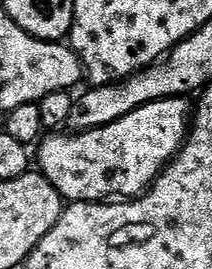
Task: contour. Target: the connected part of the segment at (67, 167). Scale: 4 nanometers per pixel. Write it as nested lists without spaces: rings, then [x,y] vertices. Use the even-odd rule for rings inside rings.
[[[181,96],[149,102],[133,114],[125,114],[109,126],[94,128],[88,132],[66,134],[47,134],[42,137],[37,151],[38,171],[63,196],[67,202],[111,202],[116,198],[138,198],[155,183],[163,169],[174,160],[187,140],[189,125],[193,120],[193,108]]]

